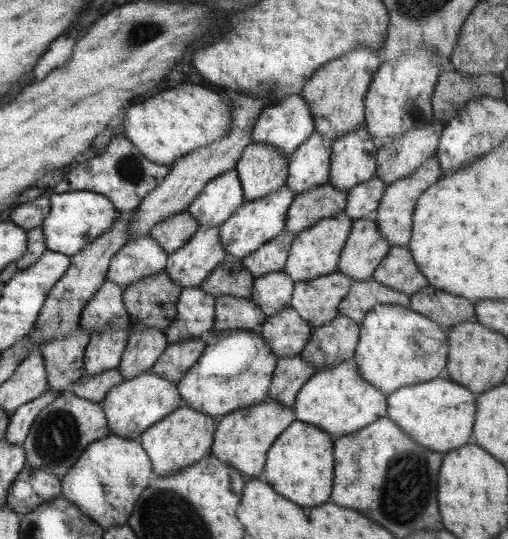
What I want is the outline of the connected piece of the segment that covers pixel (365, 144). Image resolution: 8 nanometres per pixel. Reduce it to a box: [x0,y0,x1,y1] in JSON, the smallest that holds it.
[328,124,377,191]

